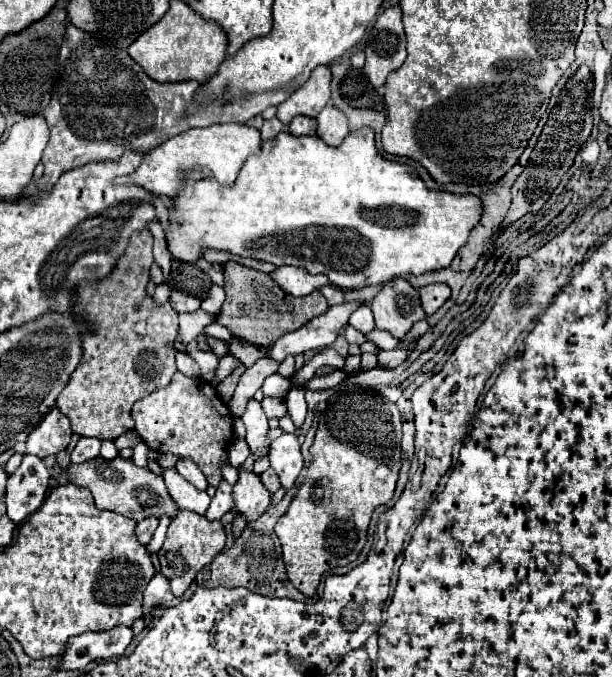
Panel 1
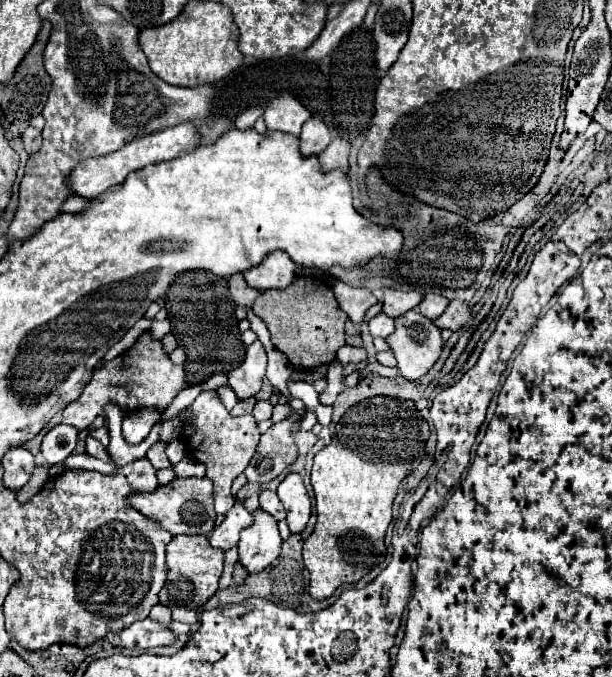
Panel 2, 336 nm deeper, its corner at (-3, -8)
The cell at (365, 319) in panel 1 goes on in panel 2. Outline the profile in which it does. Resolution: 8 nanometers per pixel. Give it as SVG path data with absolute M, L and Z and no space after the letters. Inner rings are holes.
M379 313L379 315L375 315L369 323L367 323L367 327L369 327L369 333L371 333L371 337L387 337L387 335L391 335L393 333L393 321L395 319L391 319L391 317L387 317L387 315L383 315L383 313Z

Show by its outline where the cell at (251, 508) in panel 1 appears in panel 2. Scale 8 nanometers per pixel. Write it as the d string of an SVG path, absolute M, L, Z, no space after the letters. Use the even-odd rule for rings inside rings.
M263 509L253 511L253 525L243 529L239 539L239 561L247 571L259 573L273 563L281 549L277 521Z

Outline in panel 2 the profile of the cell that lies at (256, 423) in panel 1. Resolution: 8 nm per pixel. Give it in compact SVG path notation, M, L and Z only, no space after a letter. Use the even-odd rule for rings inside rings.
M293 411L287 419L271 425L261 435L255 457L245 469L249 483L269 483L297 459L297 447L291 437L291 427L299 421L301 415Z

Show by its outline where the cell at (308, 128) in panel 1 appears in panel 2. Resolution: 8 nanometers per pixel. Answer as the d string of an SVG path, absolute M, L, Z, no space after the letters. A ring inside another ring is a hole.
M311 117L303 125L299 139L303 155L319 155L331 143L331 135L319 117Z

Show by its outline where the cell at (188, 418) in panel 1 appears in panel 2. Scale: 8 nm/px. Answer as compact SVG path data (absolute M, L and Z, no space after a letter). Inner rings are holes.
M201 391L199 397L189 405L189 411L191 411L191 417L187 419L183 429L191 427L191 431L183 435L183 443L187 447L189 457L207 465L207 479L211 479L215 485L215 489L213 489L215 511L219 515L223 515L235 503L235 499L231 495L231 485L233 485L235 477L241 475L245 471L245 467L249 465L261 433L257 431L257 421L251 415L233 417L221 405L215 391Z

